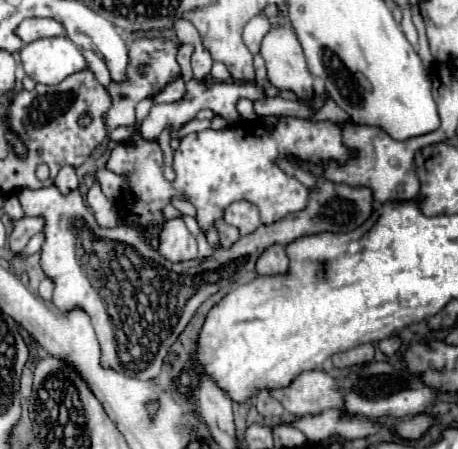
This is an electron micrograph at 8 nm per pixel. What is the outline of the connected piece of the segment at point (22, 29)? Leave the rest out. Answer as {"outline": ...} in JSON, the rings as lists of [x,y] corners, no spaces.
{"outline":[[[24,19],[20,23],[20,27],[16,29],[16,35],[24,41],[24,43],[32,43],[36,39],[42,37],[58,37],[58,35],[66,35],[64,25],[56,19]]]}

